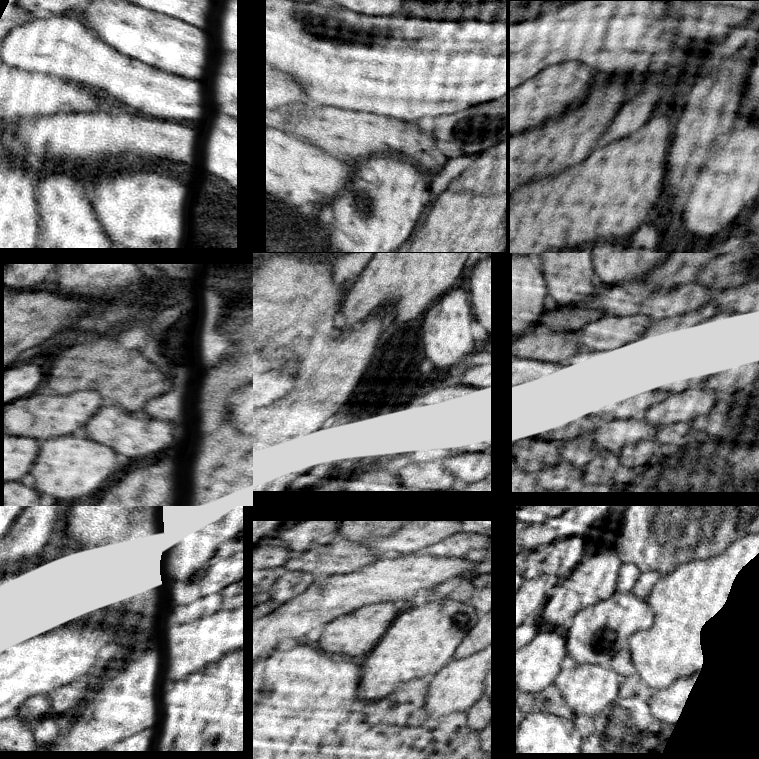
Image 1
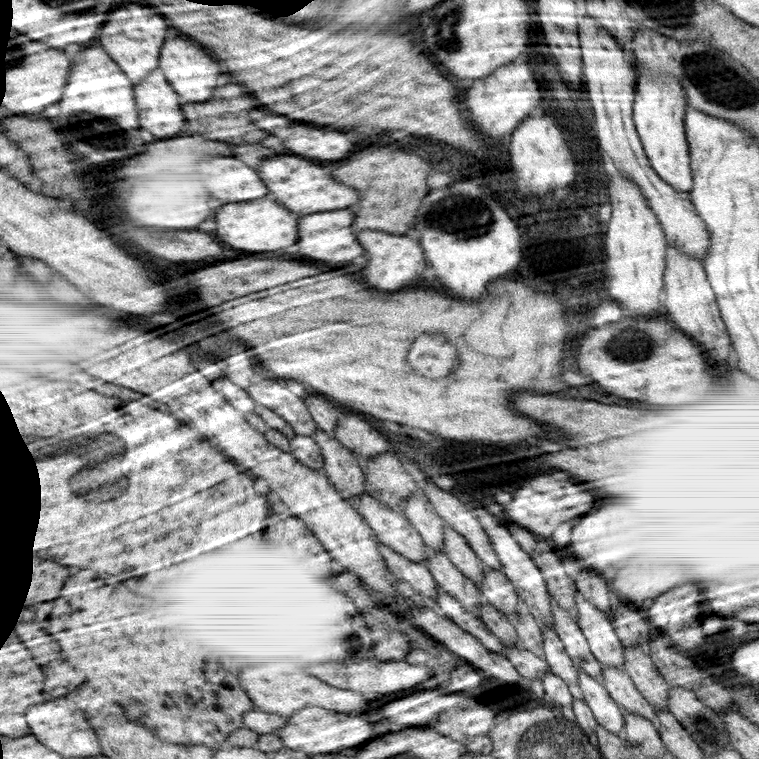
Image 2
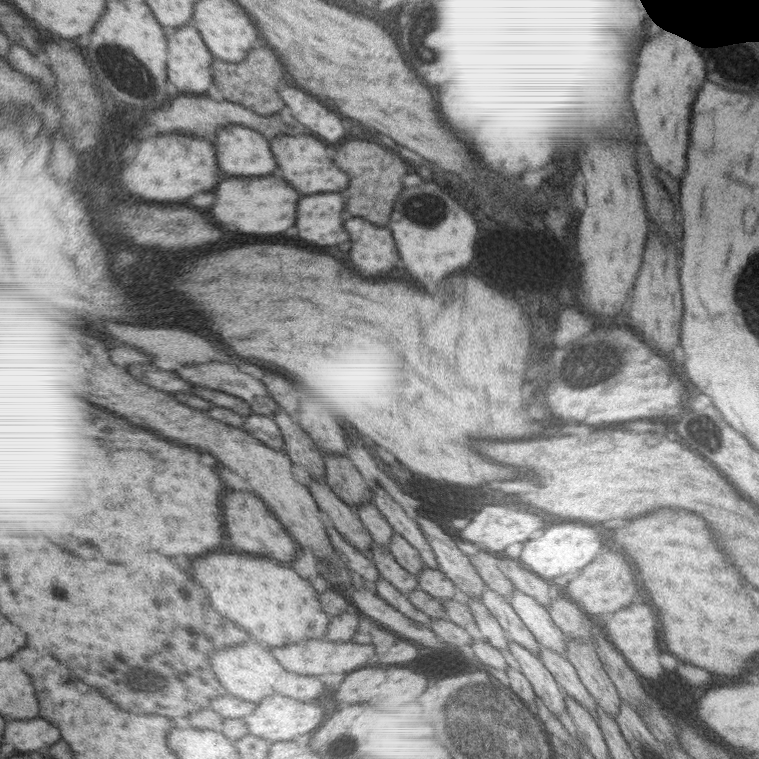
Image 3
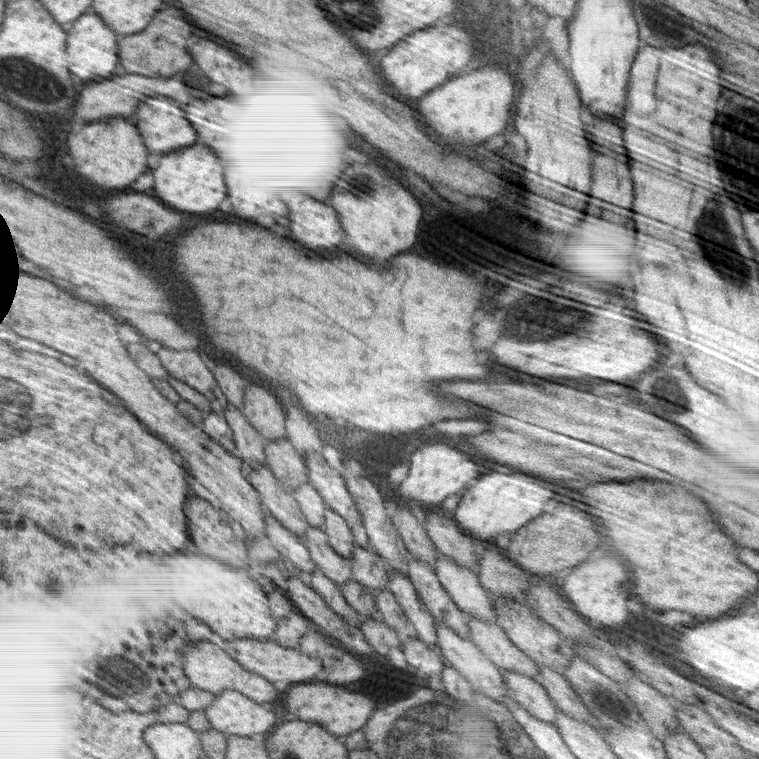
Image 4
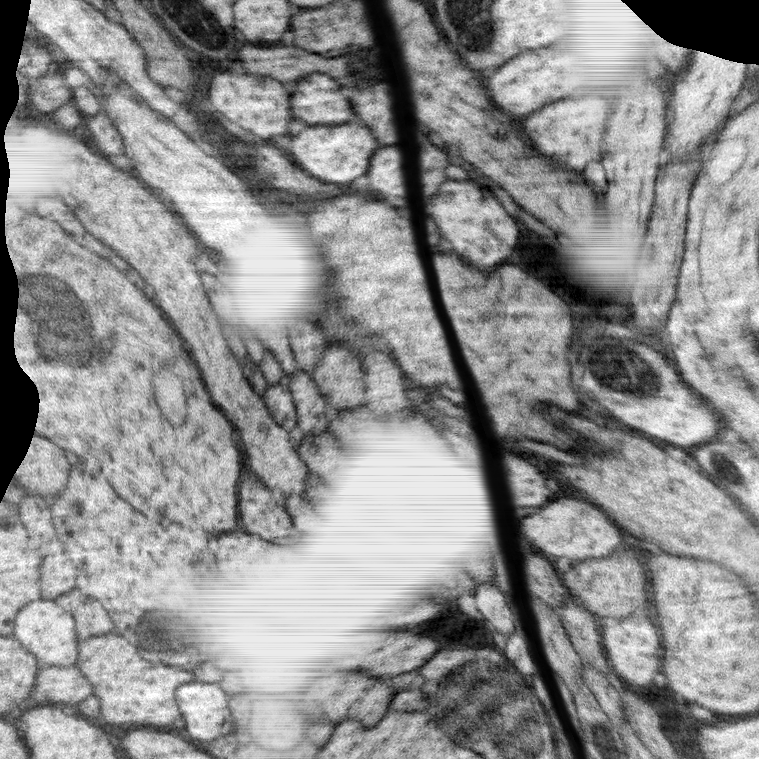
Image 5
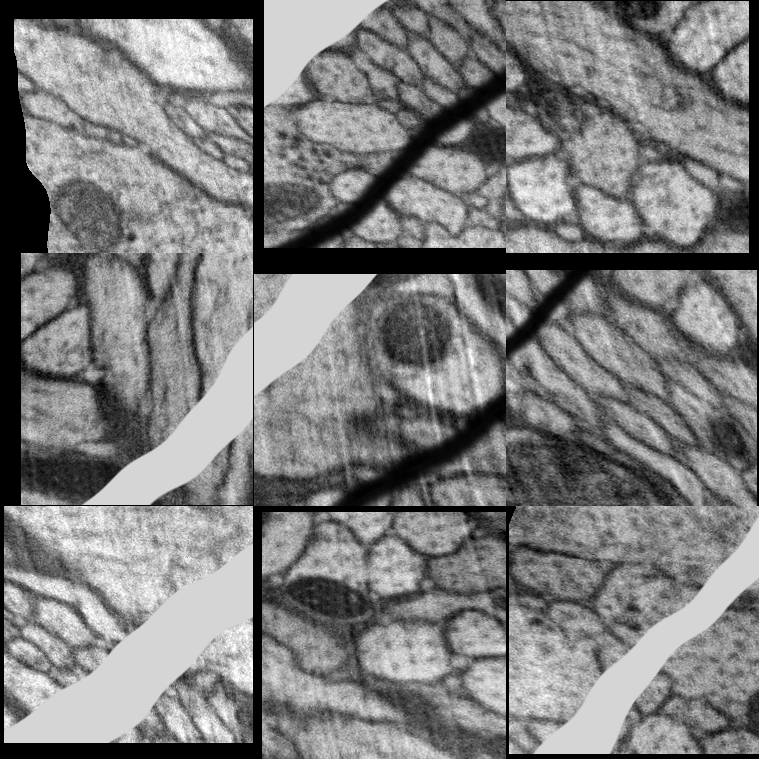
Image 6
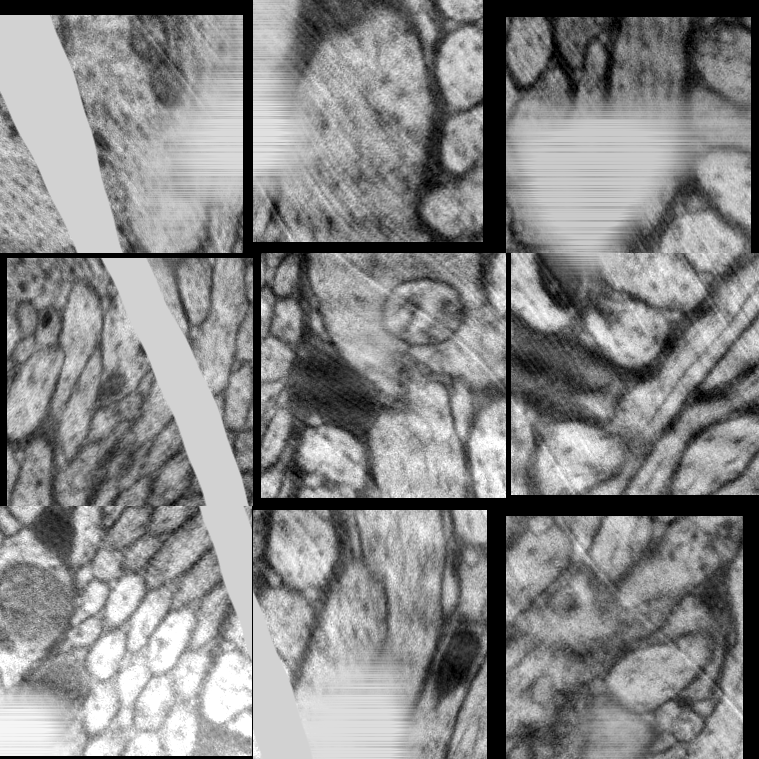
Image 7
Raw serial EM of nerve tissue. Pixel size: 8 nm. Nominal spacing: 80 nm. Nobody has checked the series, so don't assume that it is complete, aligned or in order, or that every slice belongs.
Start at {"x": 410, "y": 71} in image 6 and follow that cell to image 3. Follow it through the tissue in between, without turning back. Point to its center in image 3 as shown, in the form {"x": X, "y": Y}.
{"x": 353, "y": 559}

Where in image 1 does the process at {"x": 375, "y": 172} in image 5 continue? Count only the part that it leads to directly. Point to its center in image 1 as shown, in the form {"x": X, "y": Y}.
{"x": 134, "y": 433}

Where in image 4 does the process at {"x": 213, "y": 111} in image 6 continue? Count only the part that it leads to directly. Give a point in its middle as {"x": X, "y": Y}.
{"x": 184, "y": 366}

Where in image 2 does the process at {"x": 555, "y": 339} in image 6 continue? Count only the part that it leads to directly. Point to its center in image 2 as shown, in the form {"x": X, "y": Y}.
{"x": 617, "y": 684}

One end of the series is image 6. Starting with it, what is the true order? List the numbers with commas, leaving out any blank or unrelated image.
6, 5, 4, 3, 2, 1, 7

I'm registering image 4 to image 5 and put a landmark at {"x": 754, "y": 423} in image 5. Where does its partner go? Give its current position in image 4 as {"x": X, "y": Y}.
{"x": 706, "y": 340}

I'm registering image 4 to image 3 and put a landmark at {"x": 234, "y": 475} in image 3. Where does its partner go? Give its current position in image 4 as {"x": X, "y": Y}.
{"x": 193, "y": 479}

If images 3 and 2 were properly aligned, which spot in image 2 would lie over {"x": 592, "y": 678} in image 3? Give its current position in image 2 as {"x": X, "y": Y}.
{"x": 640, "y": 668}

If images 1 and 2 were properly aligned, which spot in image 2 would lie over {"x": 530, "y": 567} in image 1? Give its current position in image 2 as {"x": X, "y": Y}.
{"x": 416, "y": 659}

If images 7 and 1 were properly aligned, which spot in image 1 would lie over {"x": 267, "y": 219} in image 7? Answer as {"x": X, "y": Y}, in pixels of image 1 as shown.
{"x": 230, "y": 559}

